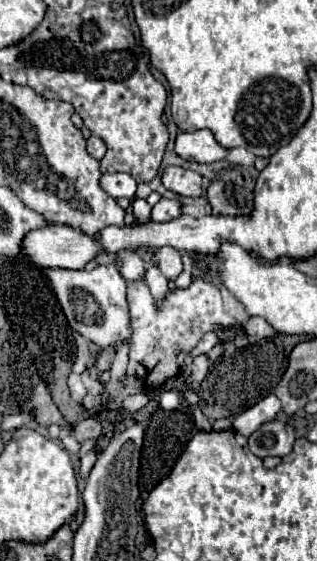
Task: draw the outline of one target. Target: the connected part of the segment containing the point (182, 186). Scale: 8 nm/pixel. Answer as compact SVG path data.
M167 167L161 175L163 185L183 197L199 197L201 195L201 175L191 171L191 169L183 169L183 167Z

